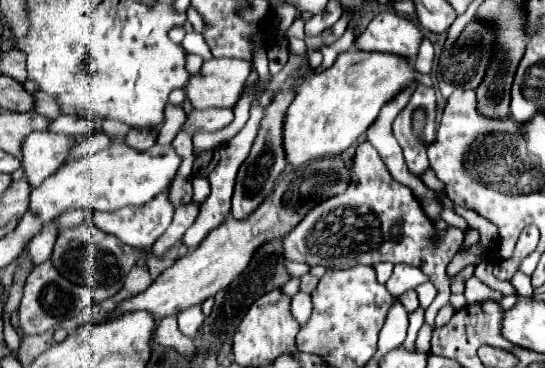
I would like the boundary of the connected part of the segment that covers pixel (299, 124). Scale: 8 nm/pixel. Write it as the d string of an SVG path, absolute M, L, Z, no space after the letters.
M346 50L338 54L330 68L320 74L304 76L302 84L296 88L296 96L282 122L286 162L298 168L318 158L342 154L372 126L380 108L414 80L432 86L430 76L420 76L420 72L400 56L364 50Z

